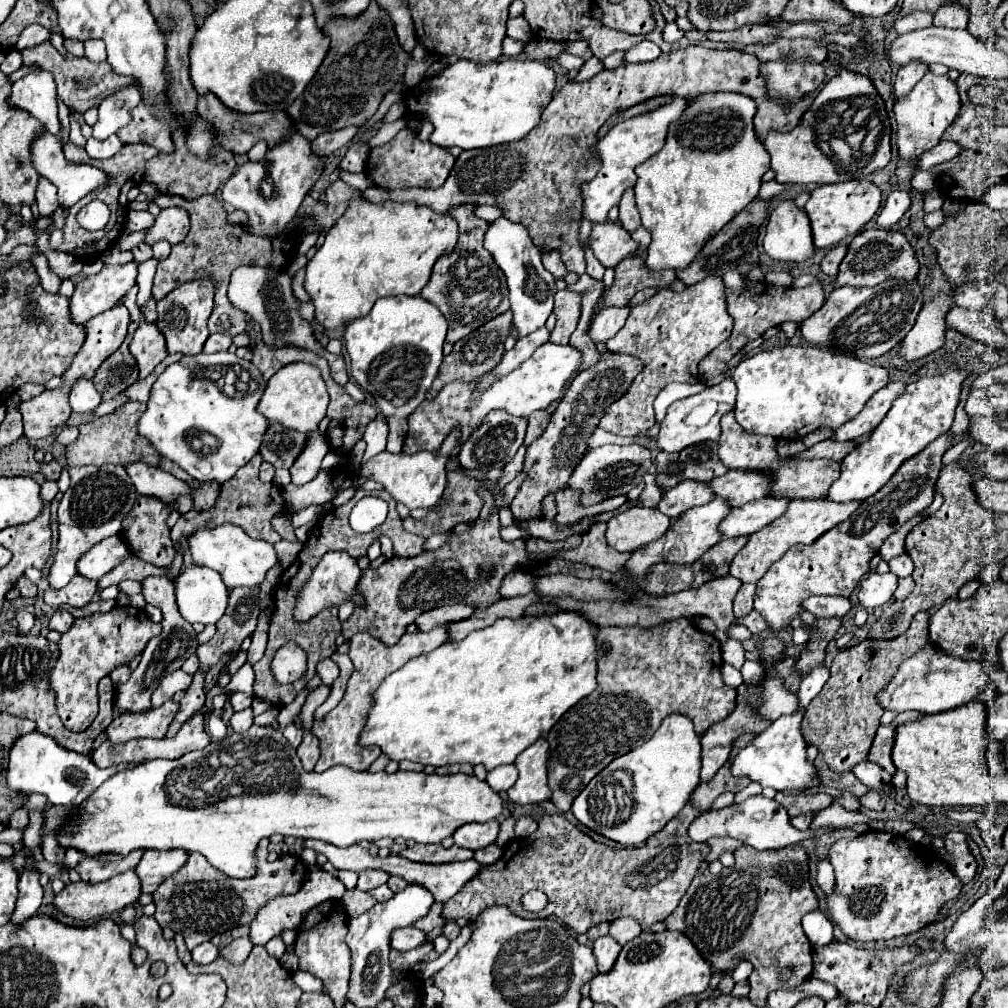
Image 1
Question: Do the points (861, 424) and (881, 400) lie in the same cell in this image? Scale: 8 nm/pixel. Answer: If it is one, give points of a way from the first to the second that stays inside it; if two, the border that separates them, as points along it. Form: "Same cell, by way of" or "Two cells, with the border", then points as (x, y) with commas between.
Same cell, by way of (875, 406)

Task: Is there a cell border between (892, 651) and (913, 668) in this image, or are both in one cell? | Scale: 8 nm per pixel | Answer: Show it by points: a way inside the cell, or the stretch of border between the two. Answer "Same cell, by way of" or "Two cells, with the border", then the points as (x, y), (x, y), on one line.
Two cells, with the border (878, 691), (885, 687), (886, 683), (889, 683), (889, 680), (895, 676), (899, 666), (906, 659), (916, 654), (930, 641)

